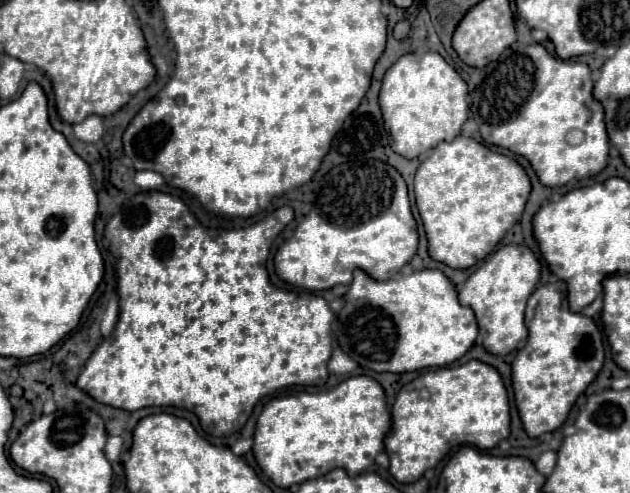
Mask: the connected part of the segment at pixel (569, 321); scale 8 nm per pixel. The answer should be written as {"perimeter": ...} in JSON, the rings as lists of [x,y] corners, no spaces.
{"perimeter":[[[559,283],[541,285],[533,291],[524,320],[528,337],[511,365],[511,383],[523,429],[529,437],[537,437],[563,425],[577,397],[597,377],[605,349],[603,335],[593,319],[569,311],[565,291]]]}

